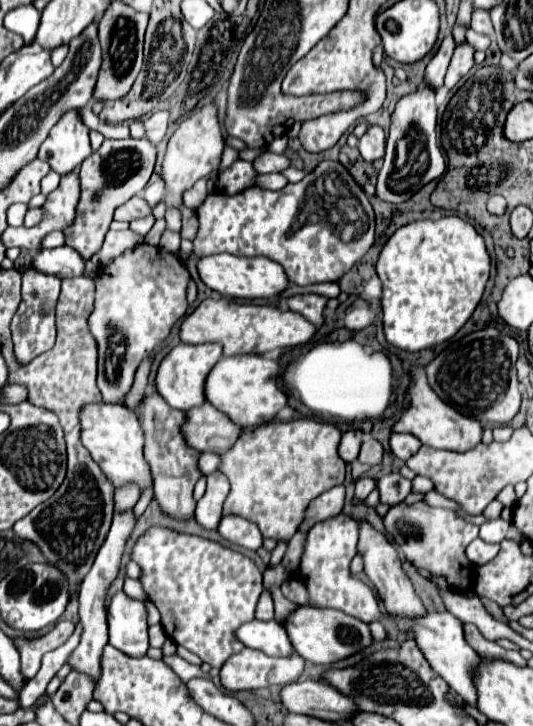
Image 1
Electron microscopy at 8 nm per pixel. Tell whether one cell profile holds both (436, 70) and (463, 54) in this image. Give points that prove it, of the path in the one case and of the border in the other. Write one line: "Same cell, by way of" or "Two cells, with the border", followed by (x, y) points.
Two cells, with the border (443, 85), (447, 73), (447, 68), (449, 67), (454, 49), (457, 46)

